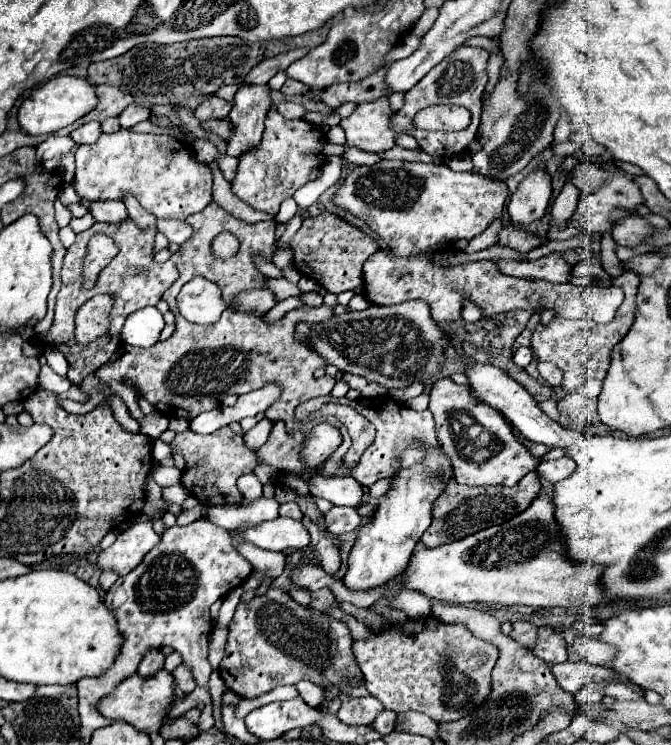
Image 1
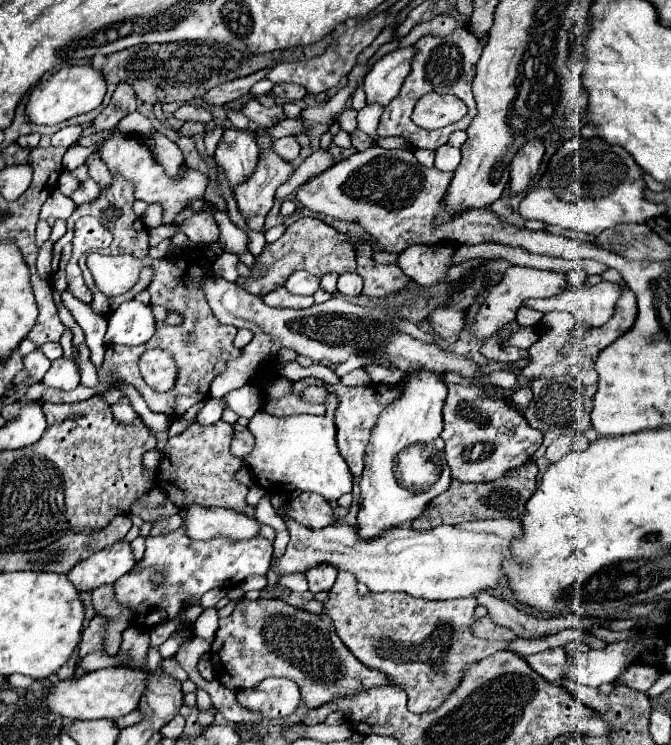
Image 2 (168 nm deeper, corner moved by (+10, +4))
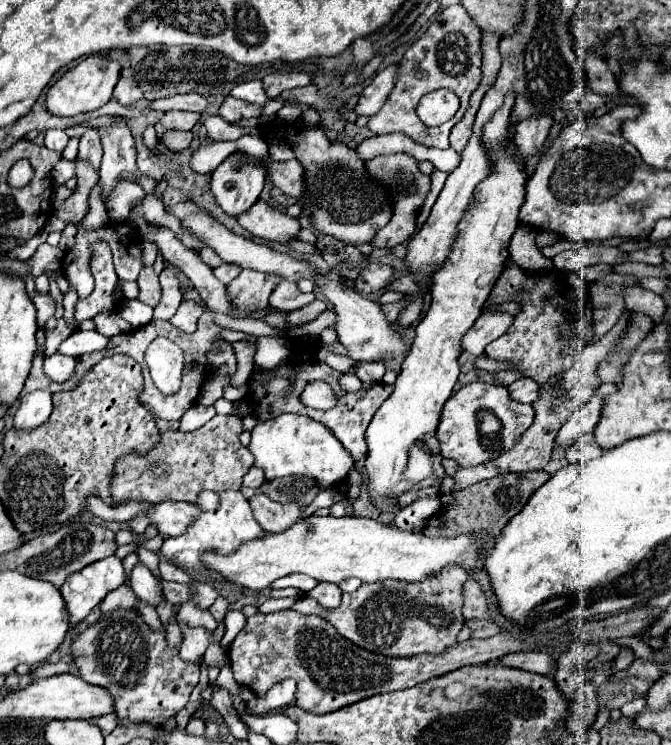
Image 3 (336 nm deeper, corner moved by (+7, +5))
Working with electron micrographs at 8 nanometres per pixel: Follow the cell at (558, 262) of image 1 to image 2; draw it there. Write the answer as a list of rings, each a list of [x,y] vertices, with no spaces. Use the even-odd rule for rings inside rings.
[[[511,266],[507,268],[507,272],[503,274],[503,280],[499,284],[495,284],[485,302],[481,304],[475,320],[471,322],[471,332],[479,338],[479,340],[487,340],[493,334],[497,334],[505,324],[515,320],[517,310],[523,306],[525,300],[529,298],[551,298],[553,294],[559,294],[567,288],[567,280],[565,274],[555,274],[551,270],[535,270],[535,268],[523,268],[523,266]]]

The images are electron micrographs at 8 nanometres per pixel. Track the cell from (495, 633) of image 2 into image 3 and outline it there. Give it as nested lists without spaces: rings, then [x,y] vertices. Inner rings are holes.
[[[468,621],[470,629],[472,629],[472,637],[478,637],[478,639],[488,639],[492,635],[498,635],[502,631],[502,627],[498,627],[496,623],[492,621]]]

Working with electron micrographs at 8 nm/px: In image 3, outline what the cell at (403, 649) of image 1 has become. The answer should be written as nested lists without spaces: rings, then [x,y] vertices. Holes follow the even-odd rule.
[[[450,567],[440,579],[424,583],[364,583],[354,593],[342,593],[342,603],[336,609],[324,609],[316,599],[302,597],[292,609],[304,615],[320,615],[330,621],[342,637],[362,649],[386,657],[416,657],[440,655],[458,643],[458,633],[464,627],[464,581],[468,575],[460,567]]]

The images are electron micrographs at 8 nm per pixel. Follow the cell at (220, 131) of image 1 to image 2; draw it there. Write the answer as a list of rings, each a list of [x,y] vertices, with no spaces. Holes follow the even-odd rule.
[[[185,122],[179,128],[181,136],[195,136],[195,134],[203,134],[203,132],[205,132],[205,124],[201,124],[201,122]]]

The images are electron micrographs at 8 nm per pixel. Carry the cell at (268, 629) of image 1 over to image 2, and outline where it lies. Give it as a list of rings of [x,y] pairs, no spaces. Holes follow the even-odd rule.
[[[263,598],[239,600],[233,614],[219,620],[219,630],[211,646],[211,662],[215,668],[215,678],[235,692],[253,688],[261,684],[261,680],[271,676],[289,678],[297,682],[301,690],[301,700],[307,708],[319,708],[321,704],[329,704],[329,700],[337,700],[339,696],[353,696],[353,692],[363,692],[365,688],[391,684],[391,680],[383,672],[365,668],[365,664],[361,664],[349,652],[349,648],[345,648],[341,638],[335,634],[335,628],[329,616],[317,616],[317,614],[293,608],[283,600],[263,600]]]

